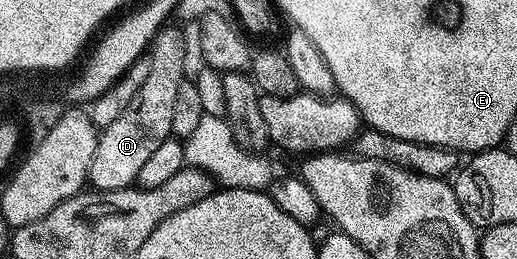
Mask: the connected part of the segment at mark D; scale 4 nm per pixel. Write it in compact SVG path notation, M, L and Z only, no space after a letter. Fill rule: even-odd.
M167 28L155 37L154 47L150 52L150 74L147 75L146 82L142 82L142 90L138 90L138 94L130 98L130 106L126 106L126 110L122 110L122 114L99 133L94 162L88 171L93 189L109 192L133 185L143 163L154 154L154 150L158 150L158 146L162 146L162 142L172 136L170 117L174 111L174 98L178 98L178 86L185 79L185 33L176 28Z

